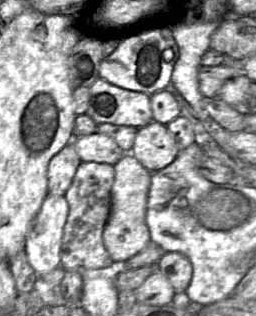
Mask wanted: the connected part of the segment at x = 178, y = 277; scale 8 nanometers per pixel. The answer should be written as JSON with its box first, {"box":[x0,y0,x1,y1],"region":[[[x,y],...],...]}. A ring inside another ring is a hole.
{"box":[156,252,193,292],"region":[[[165,252],[156,266],[156,271],[170,281],[175,292],[186,292],[192,279],[193,267],[185,255],[179,252]]]}

